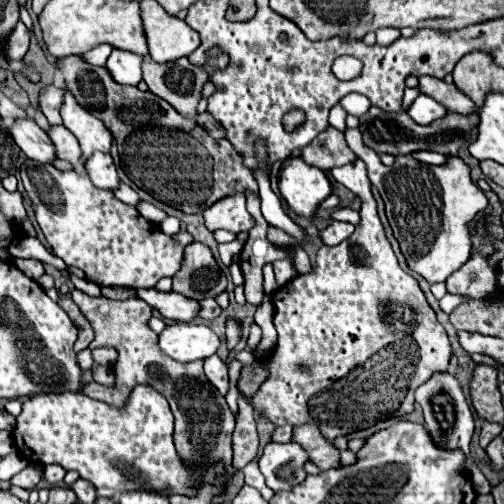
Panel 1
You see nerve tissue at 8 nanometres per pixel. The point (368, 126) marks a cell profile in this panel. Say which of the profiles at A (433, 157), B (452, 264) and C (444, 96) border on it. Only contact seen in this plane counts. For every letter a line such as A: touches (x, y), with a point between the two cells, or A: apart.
A: touches (429, 149)
B: touches (366, 144)
C: touches (461, 113)

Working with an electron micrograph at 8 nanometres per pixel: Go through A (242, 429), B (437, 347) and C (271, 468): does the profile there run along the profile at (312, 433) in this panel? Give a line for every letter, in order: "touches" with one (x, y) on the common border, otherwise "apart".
A: apart
B: touches (319, 430)
C: touches (302, 447)

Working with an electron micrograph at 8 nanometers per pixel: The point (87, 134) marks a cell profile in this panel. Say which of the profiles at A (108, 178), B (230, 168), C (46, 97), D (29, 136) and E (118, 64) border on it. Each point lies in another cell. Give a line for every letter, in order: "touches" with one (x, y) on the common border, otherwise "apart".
A: touches (97, 150)
B: touches (92, 114)
C: touches (60, 107)
D: apart
E: apart

